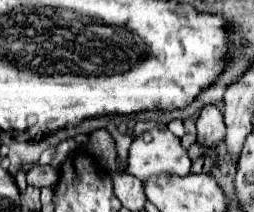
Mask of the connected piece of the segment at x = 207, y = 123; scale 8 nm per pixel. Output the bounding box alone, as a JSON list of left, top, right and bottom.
[198,104,224,146]

